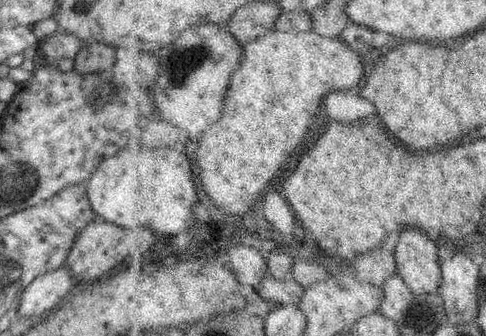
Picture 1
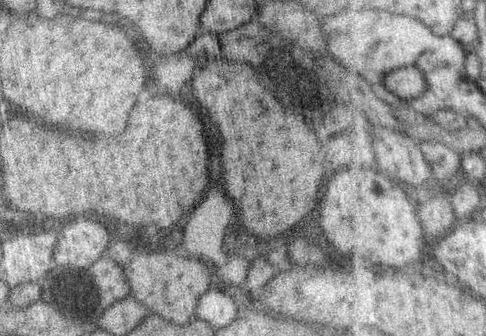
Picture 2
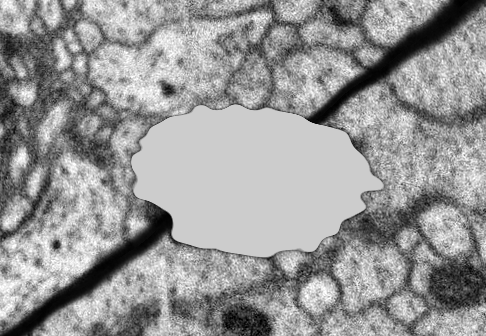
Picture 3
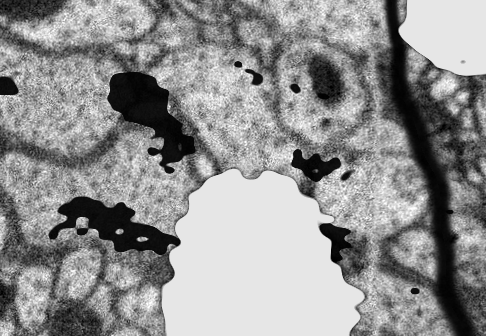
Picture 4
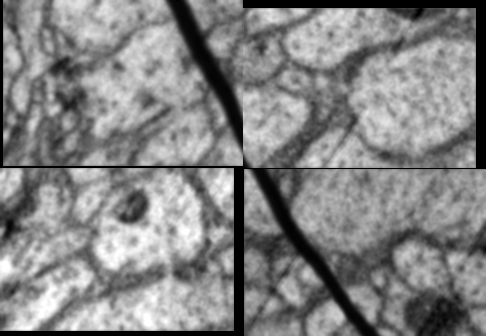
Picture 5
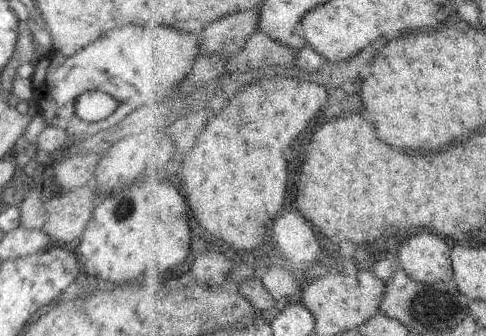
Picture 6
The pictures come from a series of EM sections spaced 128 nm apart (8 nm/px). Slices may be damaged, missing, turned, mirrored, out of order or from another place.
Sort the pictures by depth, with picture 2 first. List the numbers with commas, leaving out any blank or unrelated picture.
2, 6, 5, 3, 4, 1

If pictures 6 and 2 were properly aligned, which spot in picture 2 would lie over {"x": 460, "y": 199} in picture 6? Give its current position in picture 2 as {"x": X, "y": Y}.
{"x": 47, "y": 182}

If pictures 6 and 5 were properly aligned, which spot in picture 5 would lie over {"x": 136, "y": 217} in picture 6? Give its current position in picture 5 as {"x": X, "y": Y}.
{"x": 148, "y": 217}

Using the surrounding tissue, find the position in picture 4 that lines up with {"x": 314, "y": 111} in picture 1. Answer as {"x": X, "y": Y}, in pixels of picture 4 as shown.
{"x": 183, "y": 115}

